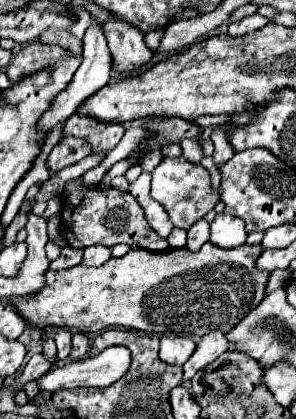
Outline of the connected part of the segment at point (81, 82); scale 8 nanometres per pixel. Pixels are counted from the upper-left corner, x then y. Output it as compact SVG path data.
M89 27L85 37L83 37L83 61L79 65L79 69L75 71L75 77L73 81L69 83L67 91L63 91L63 95L59 95L59 99L55 99L55 103L51 105L51 111L47 111L47 115L43 115L43 121L39 121L39 129L43 131L51 131L57 123L61 123L63 119L71 117L75 113L75 109L87 99L91 97L93 93L97 93L101 87L105 87L109 83L109 77L111 77L111 57L109 57L109 47L107 47L107 41L105 41L105 35L99 27Z

